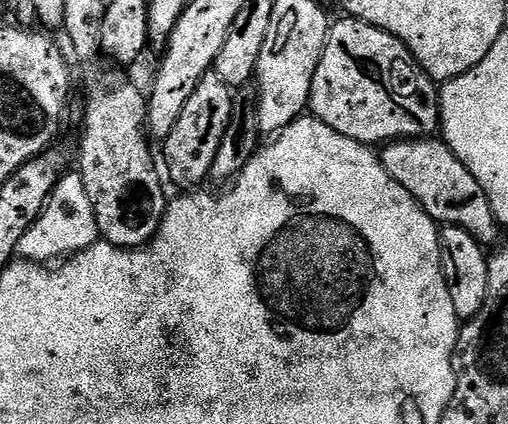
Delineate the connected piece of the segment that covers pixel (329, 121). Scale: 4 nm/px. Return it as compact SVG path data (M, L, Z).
M357 17L341 18L329 28L318 71L314 71L311 116L369 147L435 134L442 125L437 82L395 35Z

